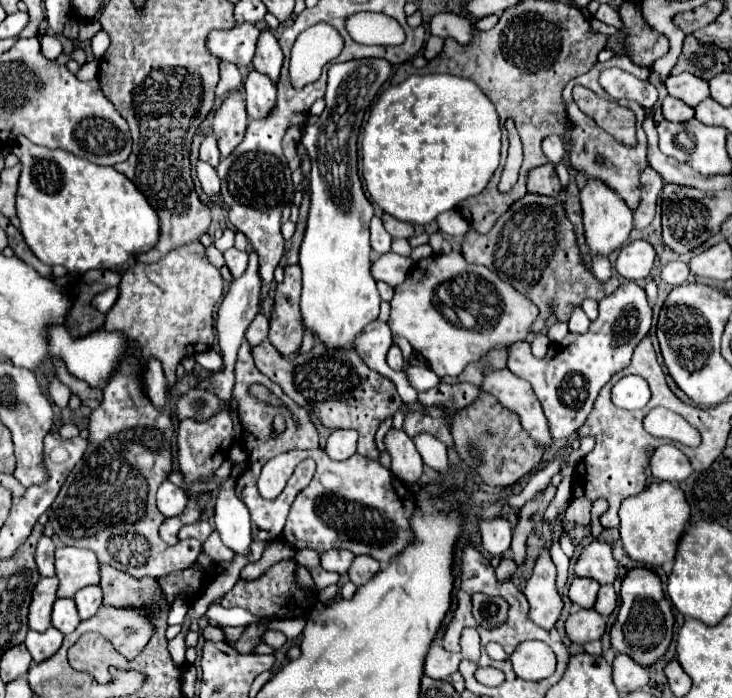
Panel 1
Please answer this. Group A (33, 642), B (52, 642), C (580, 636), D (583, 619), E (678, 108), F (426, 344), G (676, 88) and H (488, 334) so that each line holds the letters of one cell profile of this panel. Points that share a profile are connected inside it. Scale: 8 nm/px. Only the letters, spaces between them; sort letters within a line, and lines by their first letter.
A B
C D
E
F H
G

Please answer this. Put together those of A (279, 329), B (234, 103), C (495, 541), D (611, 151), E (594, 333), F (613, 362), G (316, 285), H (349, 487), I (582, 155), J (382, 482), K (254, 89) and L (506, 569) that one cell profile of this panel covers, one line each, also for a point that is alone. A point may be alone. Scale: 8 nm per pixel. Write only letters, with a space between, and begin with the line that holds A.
A
B
C
D I
E F
G
H J
K
L

